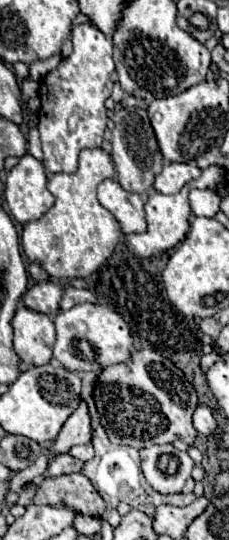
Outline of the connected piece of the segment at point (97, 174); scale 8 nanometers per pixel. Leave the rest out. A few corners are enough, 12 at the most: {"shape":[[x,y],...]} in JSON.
{"shape":[[101,147],[51,175],[55,205],[21,243],[55,279],[89,277],[121,239],[97,185],[115,177]]}

